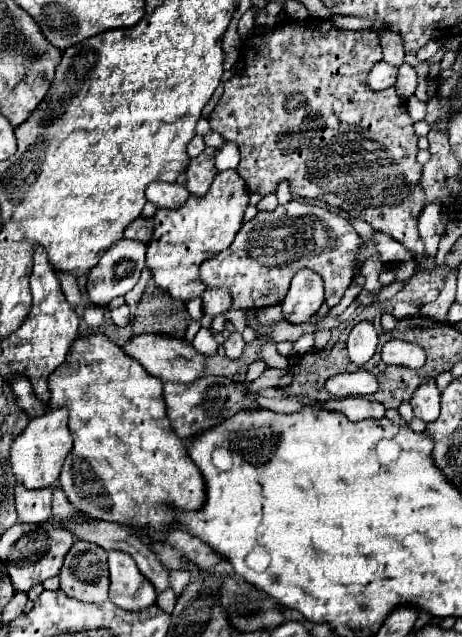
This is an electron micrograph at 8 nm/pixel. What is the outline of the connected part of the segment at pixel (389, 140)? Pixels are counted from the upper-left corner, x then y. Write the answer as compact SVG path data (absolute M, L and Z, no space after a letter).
M308 18L308 20L282 24L282 26L274 28L270 34L266 34L266 36L250 36L250 38L244 40L242 72L238 72L236 76L232 76L224 84L224 94L222 94L220 102L216 104L216 108L212 110L212 114L208 116L208 120L210 120L210 126L212 126L214 132L222 134L224 140L230 140L230 142L234 142L238 146L242 158L240 158L240 164L238 164L236 172L246 180L246 186L250 188L250 192L258 192L258 194L266 196L266 194L274 192L276 186L282 180L286 180L294 194L298 194L302 198L316 198L320 202L326 202L330 208L340 208L340 210L348 212L352 218L368 222L374 230L386 232L394 240L402 240L402 244L406 244L406 248L410 248L410 252L414 252L414 258L418 260L424 254L424 244L420 242L420 236L418 236L418 216L420 216L420 210L424 206L422 204L422 190L418 188L420 170L422 170L422 166L416 162L418 136L416 136L416 132L412 128L414 120L408 116L406 102L396 94L396 90L386 88L382 92L374 92L366 84L366 72L380 58L382 58L382 48L380 48L380 40L378 40L378 36L374 32L368 32L368 30L358 30L358 32L340 30L340 28L334 28L332 22L318 20L318 18Z

